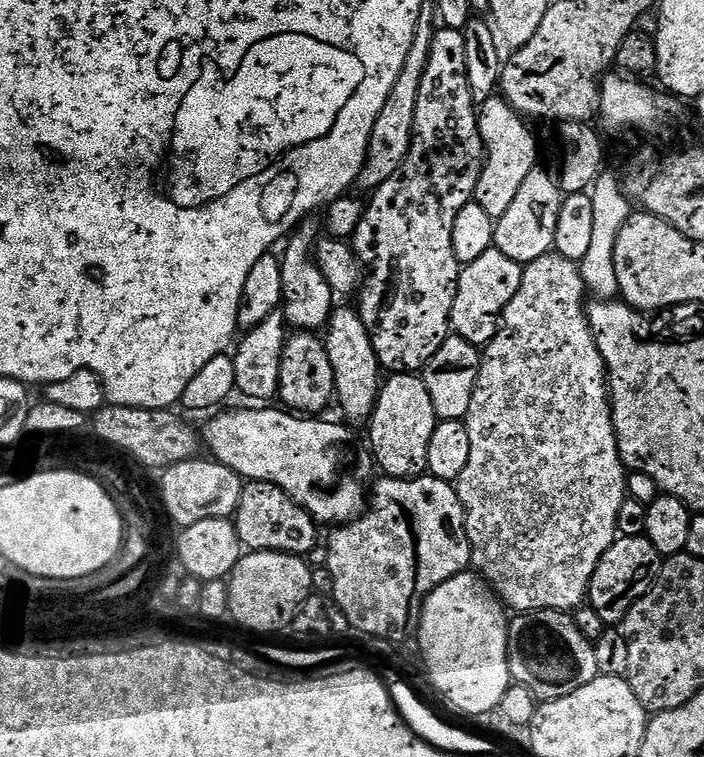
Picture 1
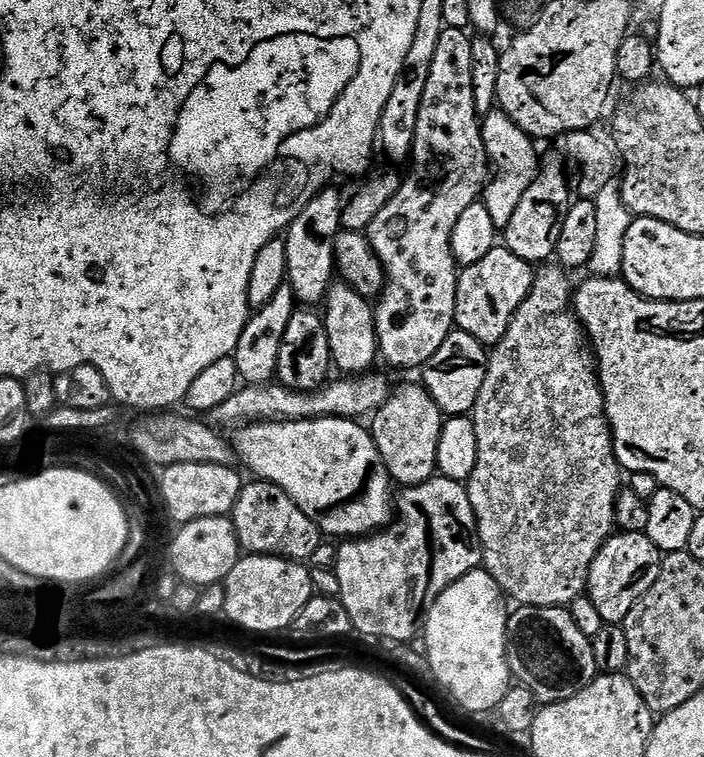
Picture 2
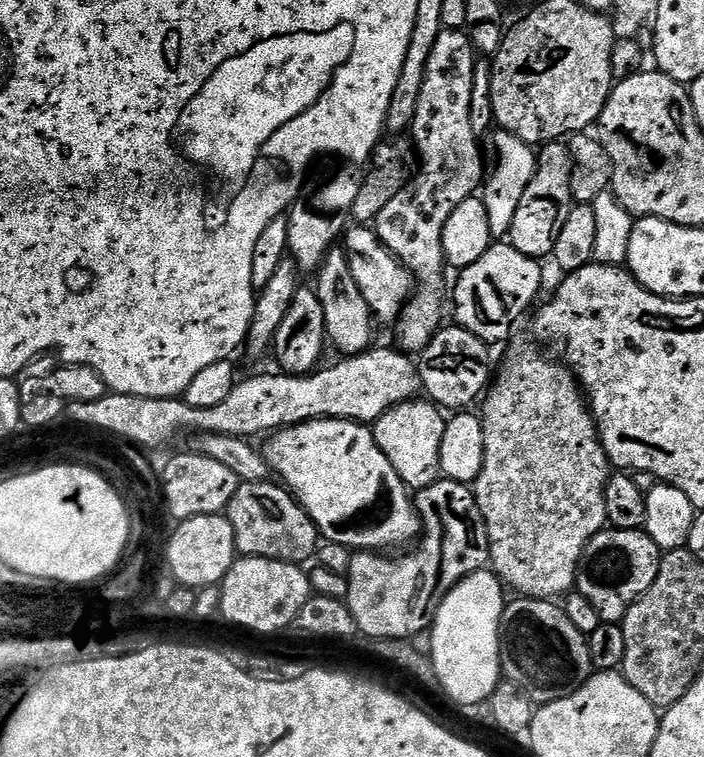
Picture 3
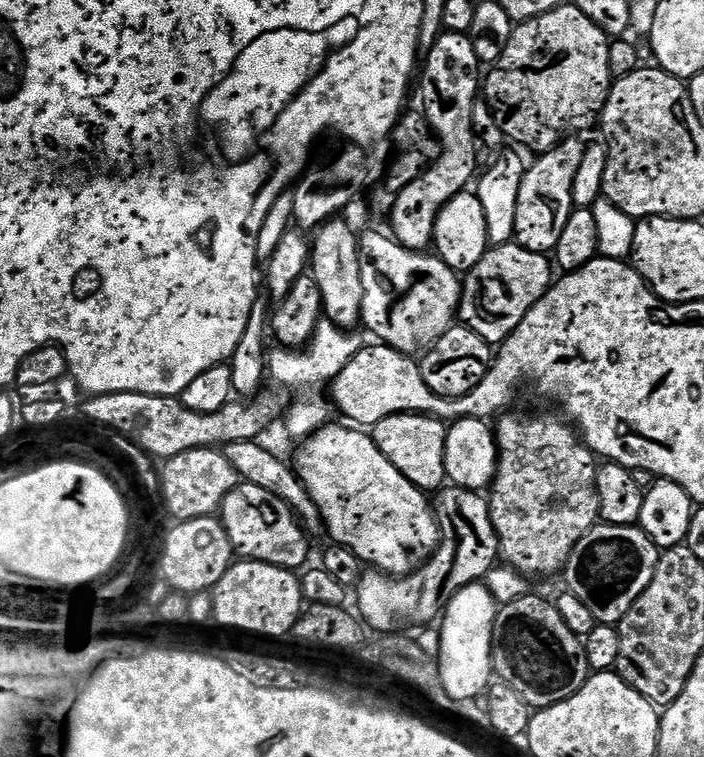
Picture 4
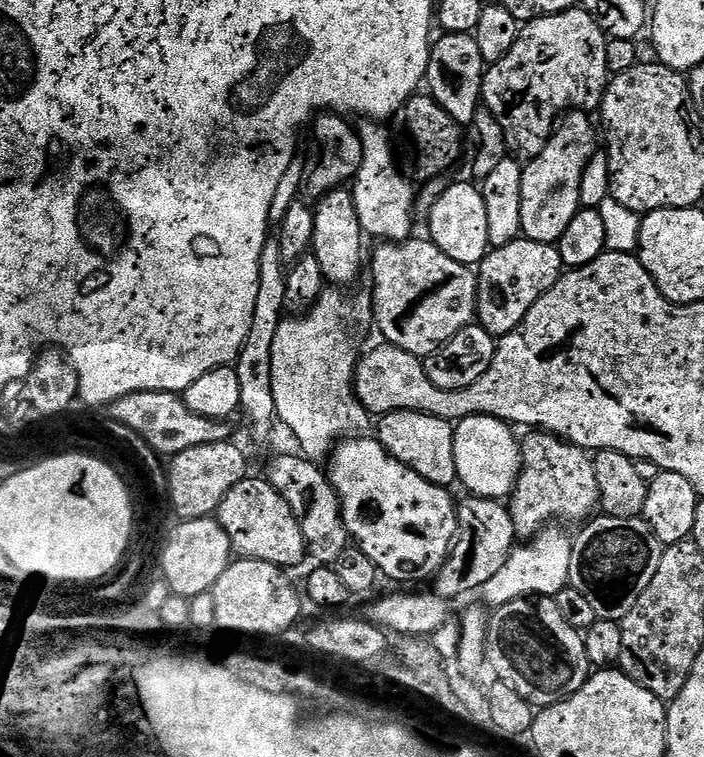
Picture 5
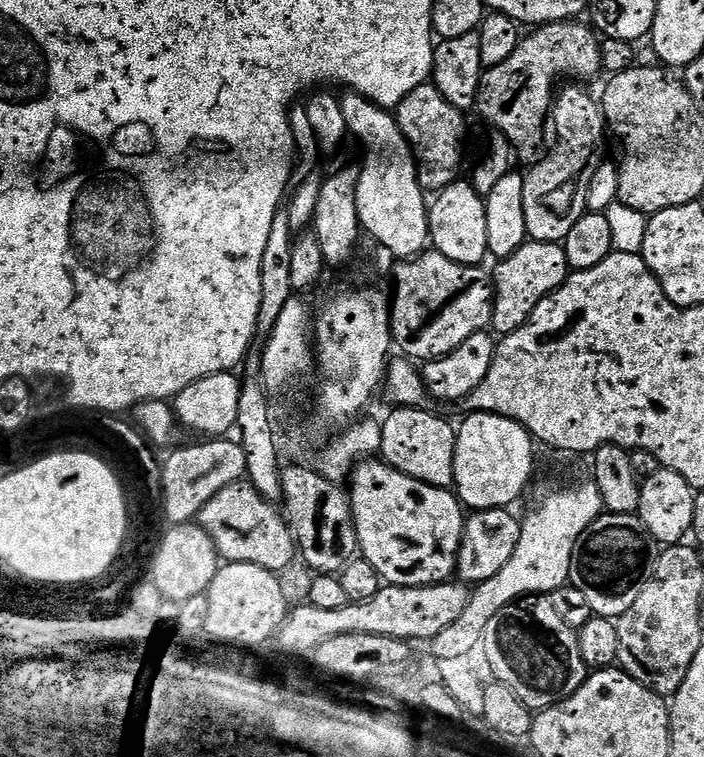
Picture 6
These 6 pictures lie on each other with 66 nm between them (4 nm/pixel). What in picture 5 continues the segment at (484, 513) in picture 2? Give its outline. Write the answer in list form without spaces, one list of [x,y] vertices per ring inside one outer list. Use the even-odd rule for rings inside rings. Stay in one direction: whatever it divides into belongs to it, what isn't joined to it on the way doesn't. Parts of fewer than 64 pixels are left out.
[[[529,436],[532,437],[522,444],[520,470],[510,495],[510,515],[517,537],[532,538],[545,526],[562,522],[558,520],[587,521],[597,511],[600,502],[593,457],[585,449],[577,448],[558,436]]]

